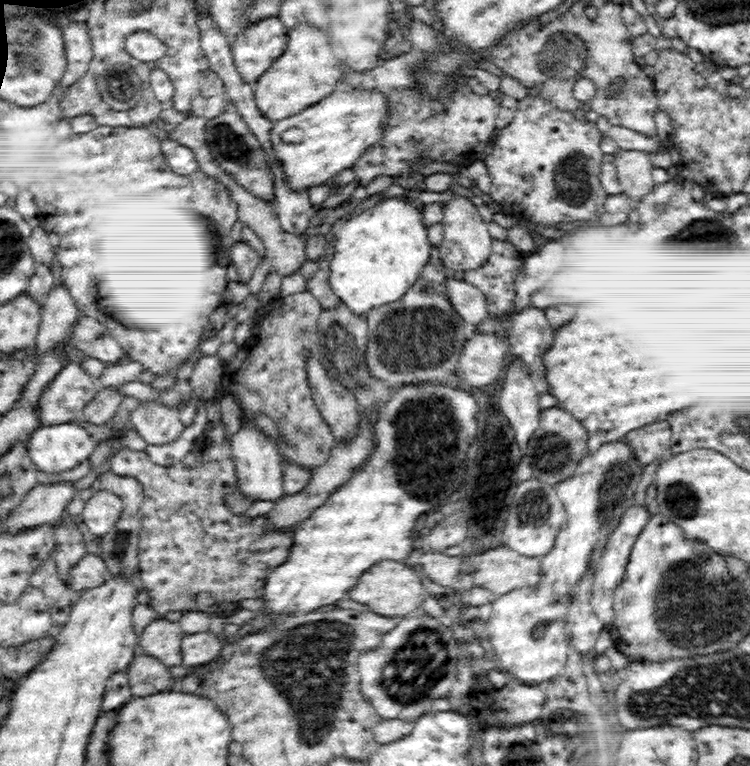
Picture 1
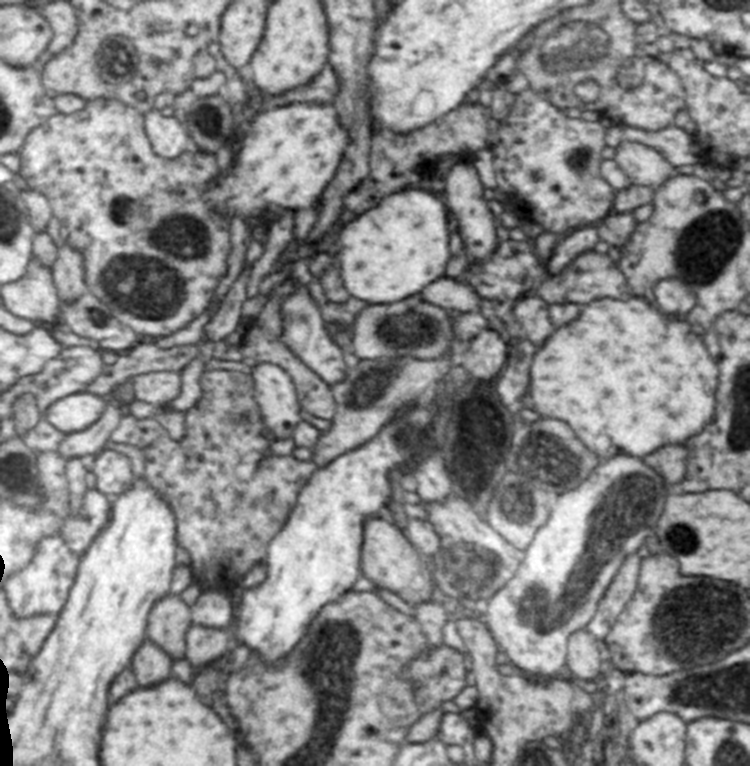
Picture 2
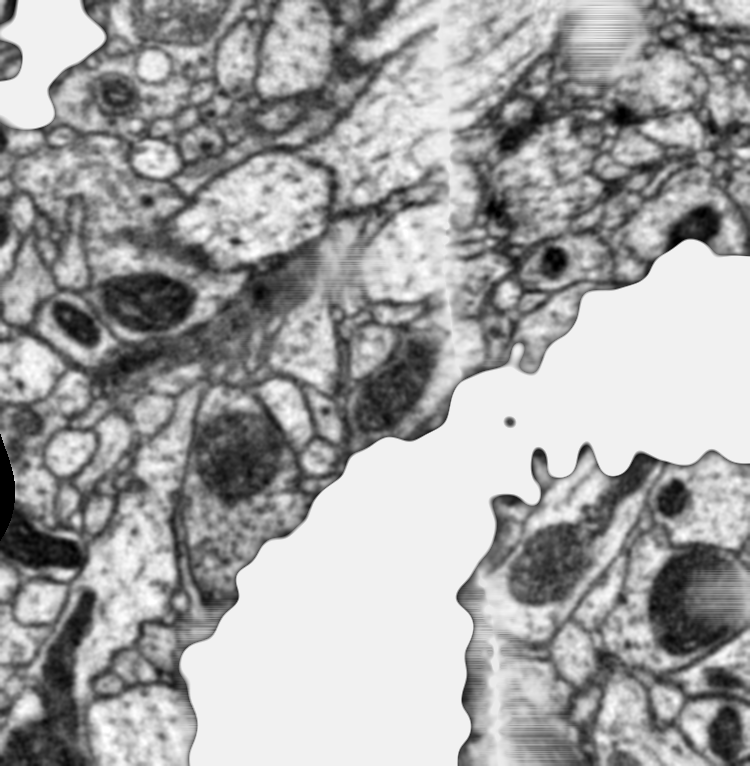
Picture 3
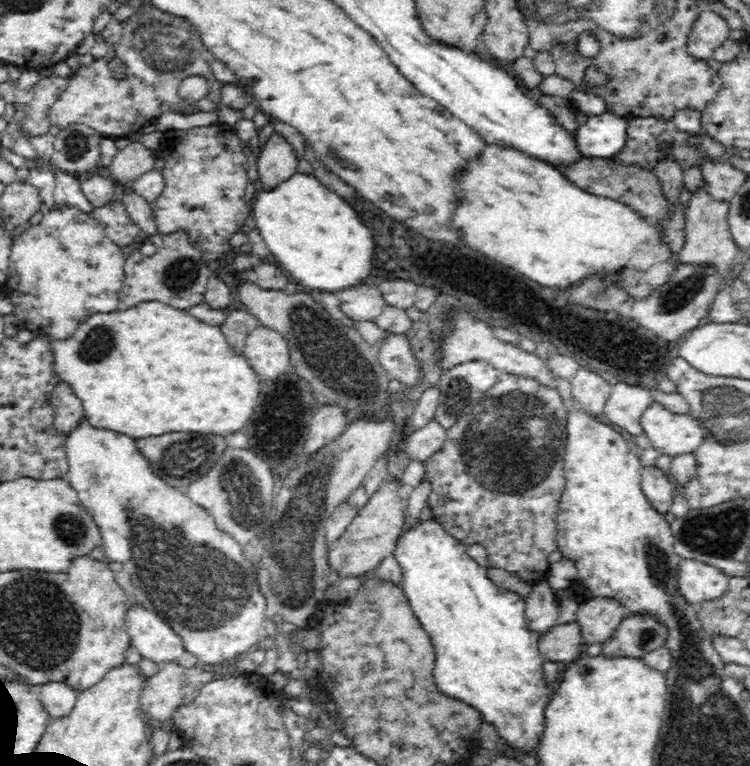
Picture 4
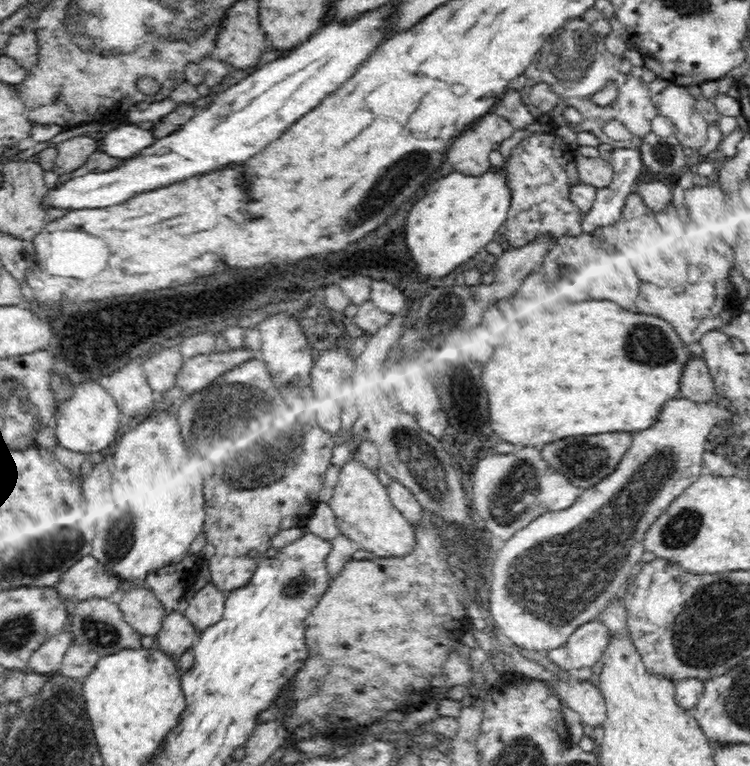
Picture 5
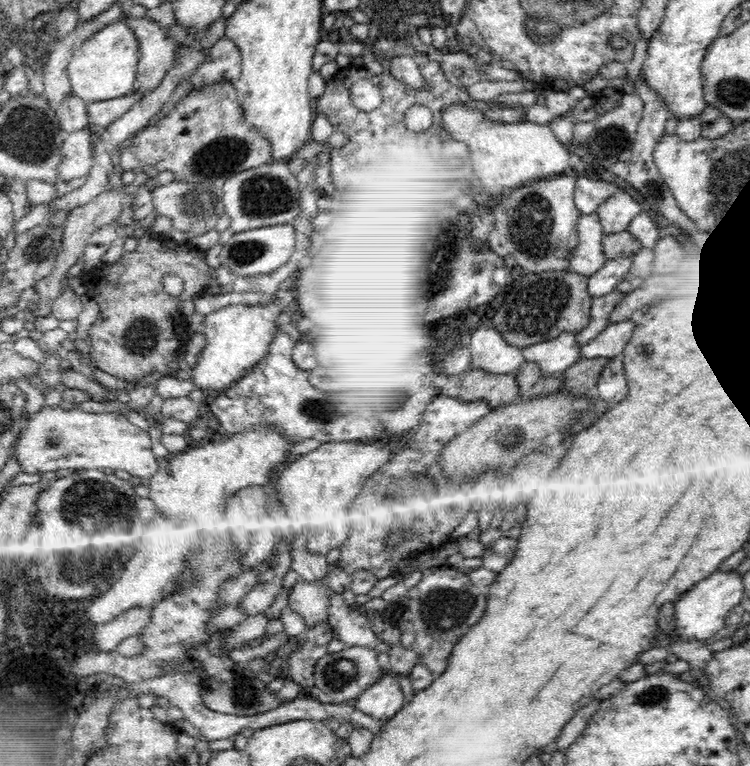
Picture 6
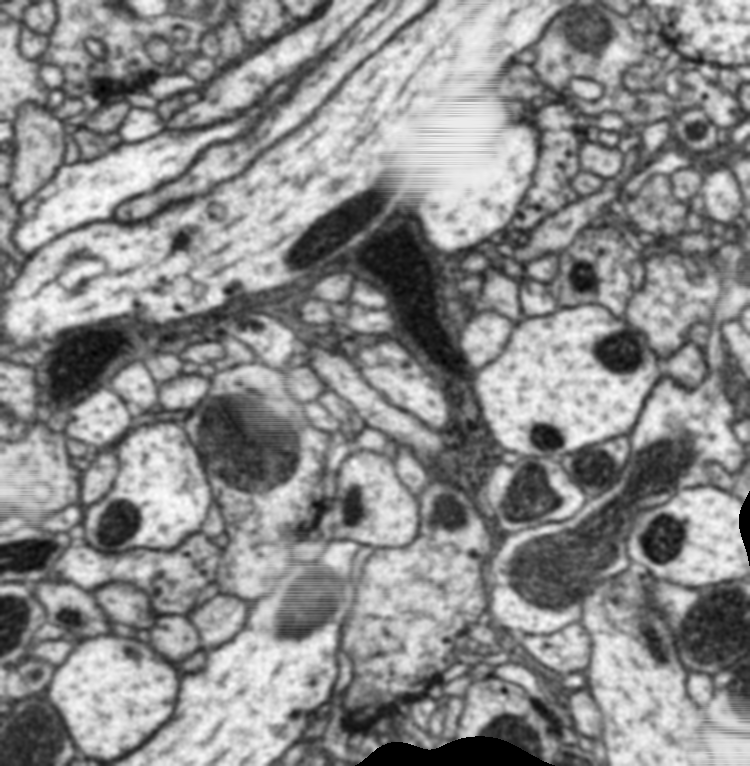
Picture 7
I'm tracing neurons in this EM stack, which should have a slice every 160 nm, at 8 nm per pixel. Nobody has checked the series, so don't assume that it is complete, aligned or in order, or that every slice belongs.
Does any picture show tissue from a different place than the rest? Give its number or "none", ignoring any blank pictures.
6

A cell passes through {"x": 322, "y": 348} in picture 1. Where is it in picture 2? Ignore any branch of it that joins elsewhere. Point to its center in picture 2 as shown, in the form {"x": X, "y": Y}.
{"x": 339, "y": 318}

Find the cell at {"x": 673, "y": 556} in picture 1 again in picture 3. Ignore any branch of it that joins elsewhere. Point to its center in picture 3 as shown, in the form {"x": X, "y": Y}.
{"x": 671, "y": 608}

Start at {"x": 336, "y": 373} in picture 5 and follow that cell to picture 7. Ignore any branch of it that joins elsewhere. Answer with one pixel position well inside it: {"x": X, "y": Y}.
{"x": 304, "y": 386}

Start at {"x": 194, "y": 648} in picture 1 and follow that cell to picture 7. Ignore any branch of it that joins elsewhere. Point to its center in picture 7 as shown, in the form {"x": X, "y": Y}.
{"x": 174, "y": 636}

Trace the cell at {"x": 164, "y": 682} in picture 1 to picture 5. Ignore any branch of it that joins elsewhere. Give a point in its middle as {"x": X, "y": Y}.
{"x": 100, "y": 623}

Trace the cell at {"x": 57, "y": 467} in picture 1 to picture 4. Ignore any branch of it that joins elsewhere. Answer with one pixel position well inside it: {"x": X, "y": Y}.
{"x": 673, "y": 435}

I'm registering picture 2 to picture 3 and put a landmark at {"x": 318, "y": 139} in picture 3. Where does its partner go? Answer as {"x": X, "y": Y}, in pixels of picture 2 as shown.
{"x": 310, "y": 107}

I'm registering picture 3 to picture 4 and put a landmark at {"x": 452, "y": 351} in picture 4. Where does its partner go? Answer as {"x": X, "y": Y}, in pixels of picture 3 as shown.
{"x": 306, "y": 354}

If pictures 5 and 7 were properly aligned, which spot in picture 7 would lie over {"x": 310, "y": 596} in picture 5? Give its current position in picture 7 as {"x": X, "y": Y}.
{"x": 329, "y": 600}

